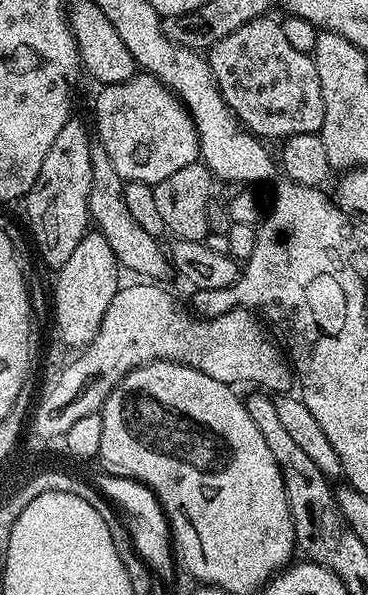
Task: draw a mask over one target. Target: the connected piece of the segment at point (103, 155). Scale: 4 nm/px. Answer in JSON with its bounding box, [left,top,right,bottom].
[89,145,171,280]

